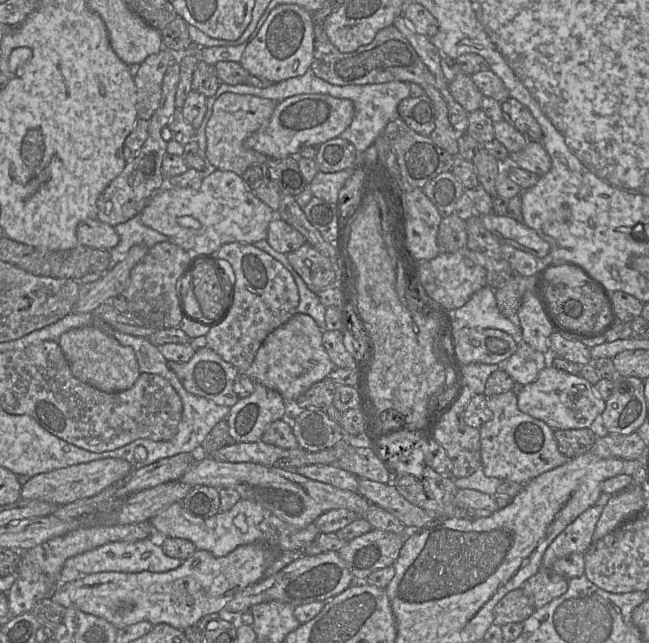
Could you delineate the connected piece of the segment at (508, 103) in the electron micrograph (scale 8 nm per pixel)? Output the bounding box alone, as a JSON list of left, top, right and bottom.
[500,97,542,142]

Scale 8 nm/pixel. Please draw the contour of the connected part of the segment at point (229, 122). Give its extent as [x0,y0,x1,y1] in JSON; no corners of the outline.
[206,92,277,176]

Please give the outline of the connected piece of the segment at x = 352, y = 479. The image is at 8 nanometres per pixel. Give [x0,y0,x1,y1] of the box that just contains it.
[294,464,358,492]

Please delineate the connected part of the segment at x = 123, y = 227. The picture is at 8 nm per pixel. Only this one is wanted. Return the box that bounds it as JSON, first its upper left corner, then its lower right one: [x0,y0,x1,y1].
[109,214,168,270]

